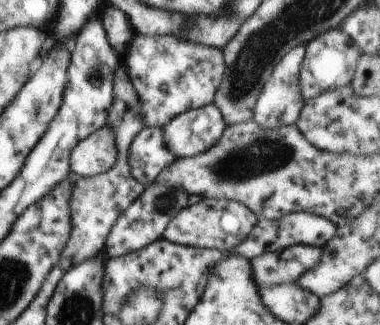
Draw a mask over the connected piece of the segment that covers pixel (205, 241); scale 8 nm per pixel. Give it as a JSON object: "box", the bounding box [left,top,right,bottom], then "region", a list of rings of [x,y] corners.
{"box":[164,198,256,253],"region":[[[203,198],[200,202],[183,208],[167,226],[164,238],[171,243],[196,248],[211,248],[230,253],[251,231],[256,221],[252,211],[237,200]]]}

